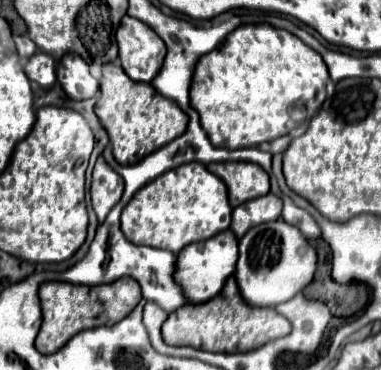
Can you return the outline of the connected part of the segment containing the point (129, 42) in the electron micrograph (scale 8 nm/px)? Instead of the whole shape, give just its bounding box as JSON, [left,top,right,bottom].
[117,16,165,82]

